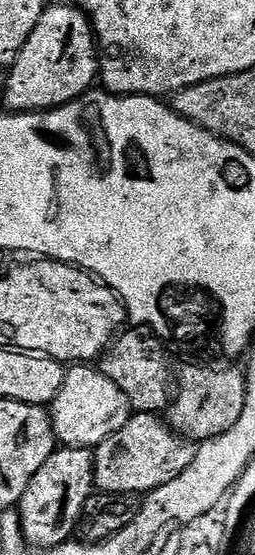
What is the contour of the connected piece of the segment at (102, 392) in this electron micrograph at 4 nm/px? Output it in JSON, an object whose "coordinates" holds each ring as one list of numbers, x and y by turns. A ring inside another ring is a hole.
{"coordinates":[[75,366,68,371,63,388,49,405,49,428,60,445,69,448,94,450,105,438,109,438,129,418,129,405,121,389,115,387,106,376,91,377,85,366]]}

